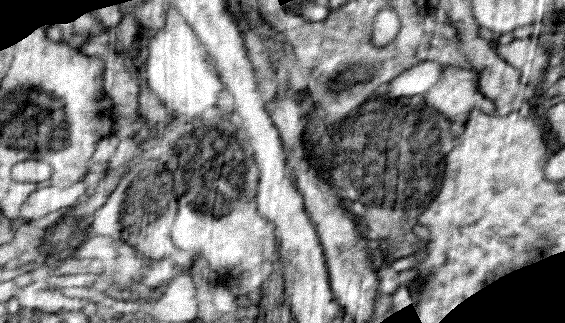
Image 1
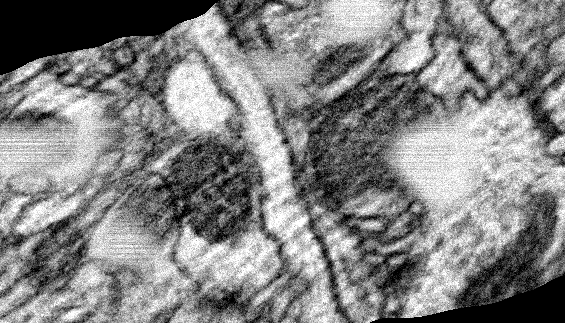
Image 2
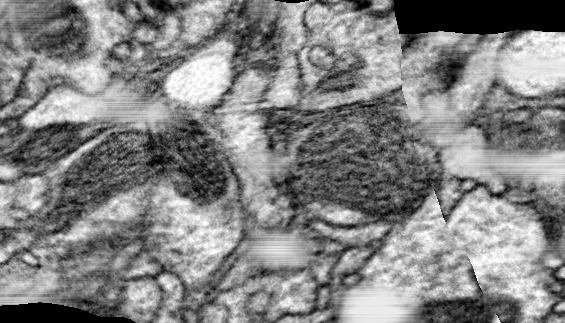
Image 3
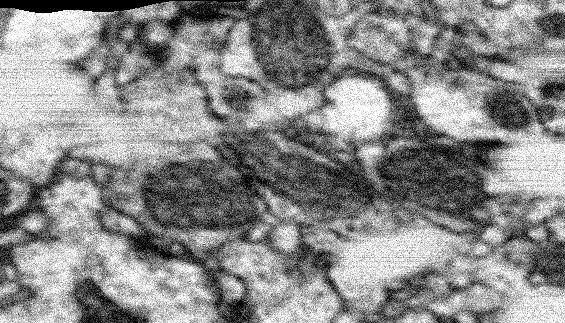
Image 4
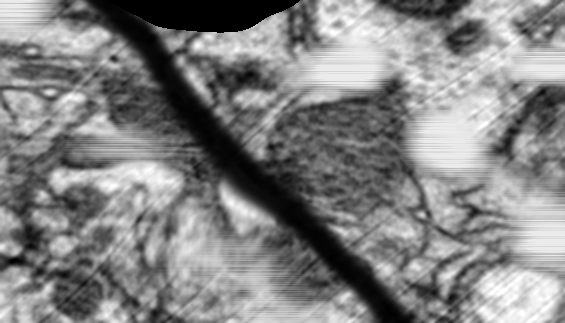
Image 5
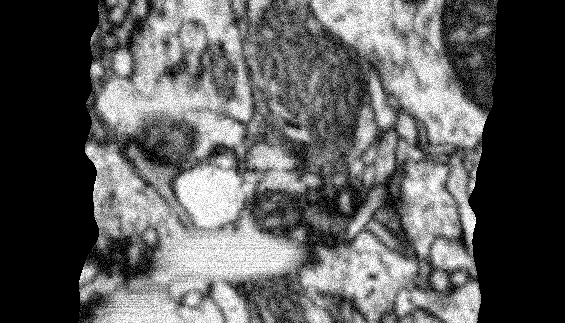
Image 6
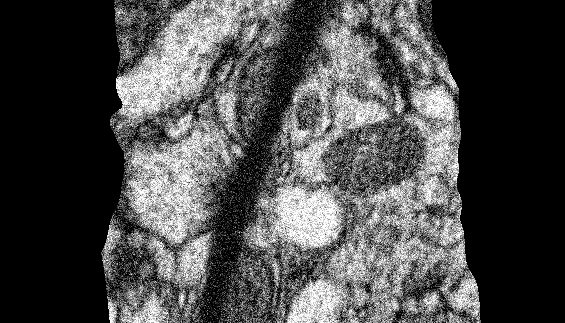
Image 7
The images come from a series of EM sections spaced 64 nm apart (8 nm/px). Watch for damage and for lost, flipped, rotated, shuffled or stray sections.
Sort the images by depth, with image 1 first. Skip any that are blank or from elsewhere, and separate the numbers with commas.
1, 2, 3, 6, 5, 7, 4

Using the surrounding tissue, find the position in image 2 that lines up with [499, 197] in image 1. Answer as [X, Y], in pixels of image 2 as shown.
[499, 168]

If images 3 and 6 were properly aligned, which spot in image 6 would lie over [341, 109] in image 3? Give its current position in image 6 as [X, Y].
[250, 67]

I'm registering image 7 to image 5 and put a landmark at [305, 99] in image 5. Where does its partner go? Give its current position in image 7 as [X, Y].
[230, 125]

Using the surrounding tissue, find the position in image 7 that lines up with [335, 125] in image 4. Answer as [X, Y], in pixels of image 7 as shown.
[281, 197]

